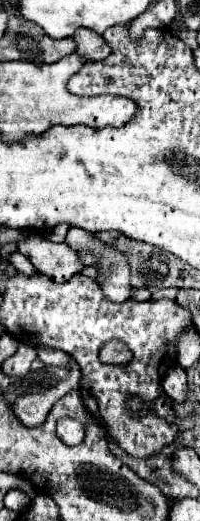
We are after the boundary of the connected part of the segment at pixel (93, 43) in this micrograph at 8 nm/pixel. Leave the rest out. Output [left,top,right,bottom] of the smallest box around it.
[73,31,111,61]

